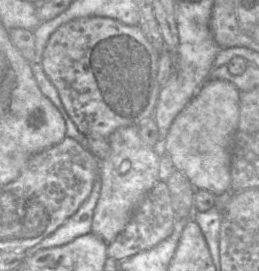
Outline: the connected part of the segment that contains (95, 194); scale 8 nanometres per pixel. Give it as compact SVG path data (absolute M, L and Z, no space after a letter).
M99 172L90 195L81 204L79 209L51 235L44 238L40 243L32 247L30 250L23 252L26 252L27 255L30 255L42 249L65 245L79 236L90 234L93 213L100 196L100 191L101 180Z

